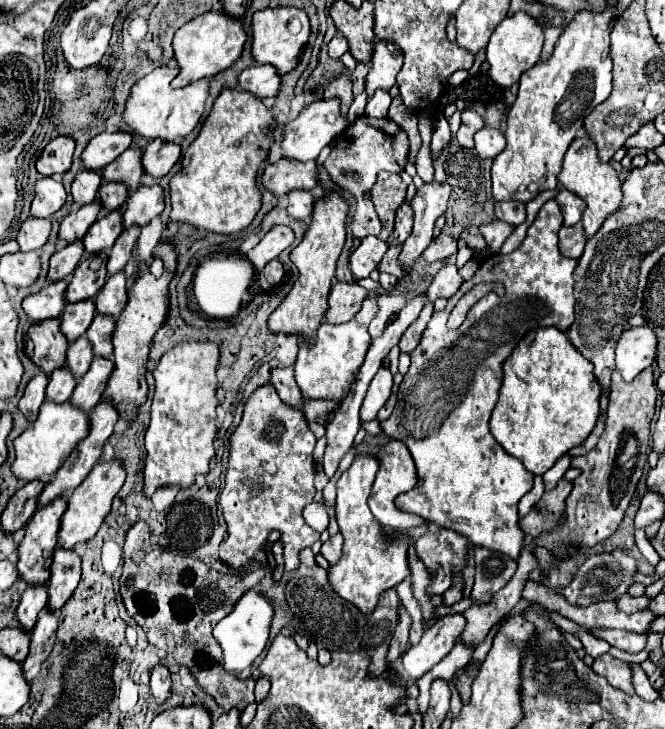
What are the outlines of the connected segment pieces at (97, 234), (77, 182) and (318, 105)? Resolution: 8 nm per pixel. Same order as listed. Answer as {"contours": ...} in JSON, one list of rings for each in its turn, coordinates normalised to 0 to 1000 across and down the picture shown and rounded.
{"contours":[[[[162,291],[159,296],[153,296],[150,302],[144,302],[135,316],[126,324],[126,343],[132,348],[141,346],[156,346],[162,340],[171,337],[171,332],[177,329],[177,324],[183,321],[186,310],[183,310],[183,296],[180,291]]],[[[123,233],[114,239],[108,250],[108,272],[114,283],[129,283],[144,274],[144,263],[153,252],[153,239],[150,236],[135,236]]],[[[475,137],[463,143],[442,165],[436,165],[427,173],[427,189],[424,189],[424,209],[427,217],[439,217],[448,222],[475,219],[487,200],[499,195],[502,187],[508,187],[520,176],[520,162],[511,156],[511,140],[508,137]]]]}

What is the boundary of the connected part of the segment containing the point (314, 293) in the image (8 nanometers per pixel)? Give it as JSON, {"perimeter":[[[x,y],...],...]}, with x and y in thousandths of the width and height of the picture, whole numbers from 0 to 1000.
{"perimeter":[[[490,263],[472,280],[469,305],[454,326],[454,332],[436,346],[436,357],[445,362],[451,379],[424,417],[409,428],[403,439],[403,450],[409,455],[430,455],[430,458],[454,458],[460,466],[475,461],[475,453],[484,442],[484,433],[493,422],[493,403],[499,395],[499,381],[505,376],[505,359],[520,332],[520,296],[523,296],[523,277],[508,263]]]}

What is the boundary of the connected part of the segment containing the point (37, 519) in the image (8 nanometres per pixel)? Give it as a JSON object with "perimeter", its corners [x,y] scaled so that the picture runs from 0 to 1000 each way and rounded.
{"perimeter":[[[87,683],[81,691],[54,700],[39,719],[39,735],[27,746],[27,787],[42,804],[63,804],[75,793],[78,760],[87,743],[84,733],[96,700],[99,689]]]}

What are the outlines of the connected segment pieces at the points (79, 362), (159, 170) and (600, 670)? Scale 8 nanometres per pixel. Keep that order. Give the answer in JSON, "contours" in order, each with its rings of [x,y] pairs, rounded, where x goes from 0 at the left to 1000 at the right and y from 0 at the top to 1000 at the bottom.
{"contours":[[[[120,461],[114,469],[108,469],[108,472],[102,475],[99,502],[105,505],[105,510],[108,510],[111,519],[117,521],[117,519],[123,519],[123,513],[132,510],[138,491],[141,491],[141,486],[138,486],[135,469],[129,466],[129,461]]],[[[229,192],[229,195],[223,195],[223,206],[217,206],[217,211],[214,211],[214,230],[220,239],[226,239],[238,247],[259,233],[259,228],[268,222],[268,217],[271,217],[268,198]]],[[[905,897],[893,905],[890,919],[902,927],[908,927],[923,944],[941,949],[941,952],[953,952],[953,938],[950,938],[950,914],[938,905],[923,903],[920,897]]]]}

